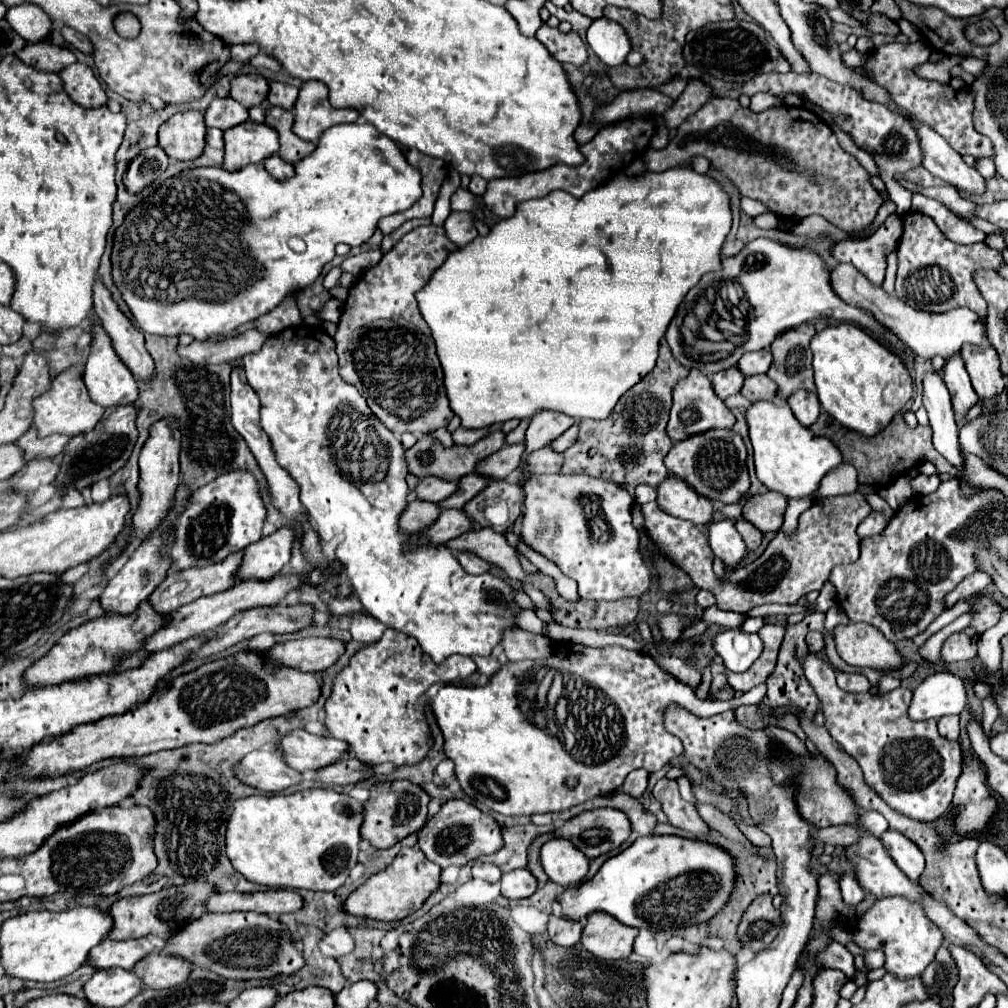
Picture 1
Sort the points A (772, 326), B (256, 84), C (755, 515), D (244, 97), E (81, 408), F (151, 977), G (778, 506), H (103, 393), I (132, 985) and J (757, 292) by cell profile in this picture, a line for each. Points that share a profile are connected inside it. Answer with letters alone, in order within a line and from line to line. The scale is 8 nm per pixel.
A J
B D
C G
E
F
H
I

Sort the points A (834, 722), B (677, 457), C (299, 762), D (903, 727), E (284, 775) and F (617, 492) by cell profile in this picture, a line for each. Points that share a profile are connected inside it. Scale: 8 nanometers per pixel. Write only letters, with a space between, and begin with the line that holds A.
A D
B
C
E
F

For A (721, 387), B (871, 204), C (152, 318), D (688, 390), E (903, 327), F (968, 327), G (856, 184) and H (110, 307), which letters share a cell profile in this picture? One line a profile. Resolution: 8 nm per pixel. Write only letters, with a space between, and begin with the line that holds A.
A
B G
C
D
E F
H

